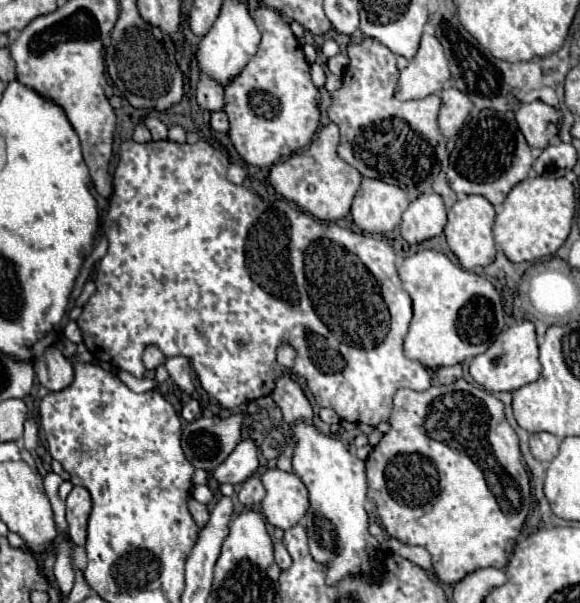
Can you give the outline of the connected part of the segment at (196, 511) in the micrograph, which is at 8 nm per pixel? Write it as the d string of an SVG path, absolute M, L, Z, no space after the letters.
M189 498L189 510L199 528L203 528L205 522L209 522L209 508L205 504L199 504L195 498Z

